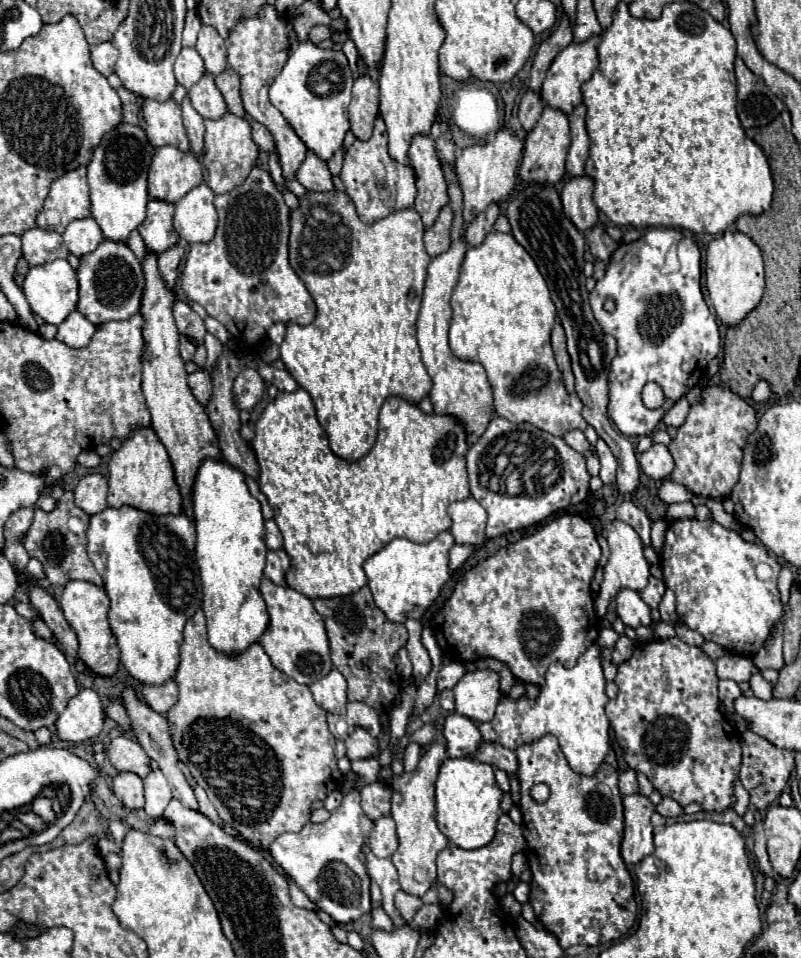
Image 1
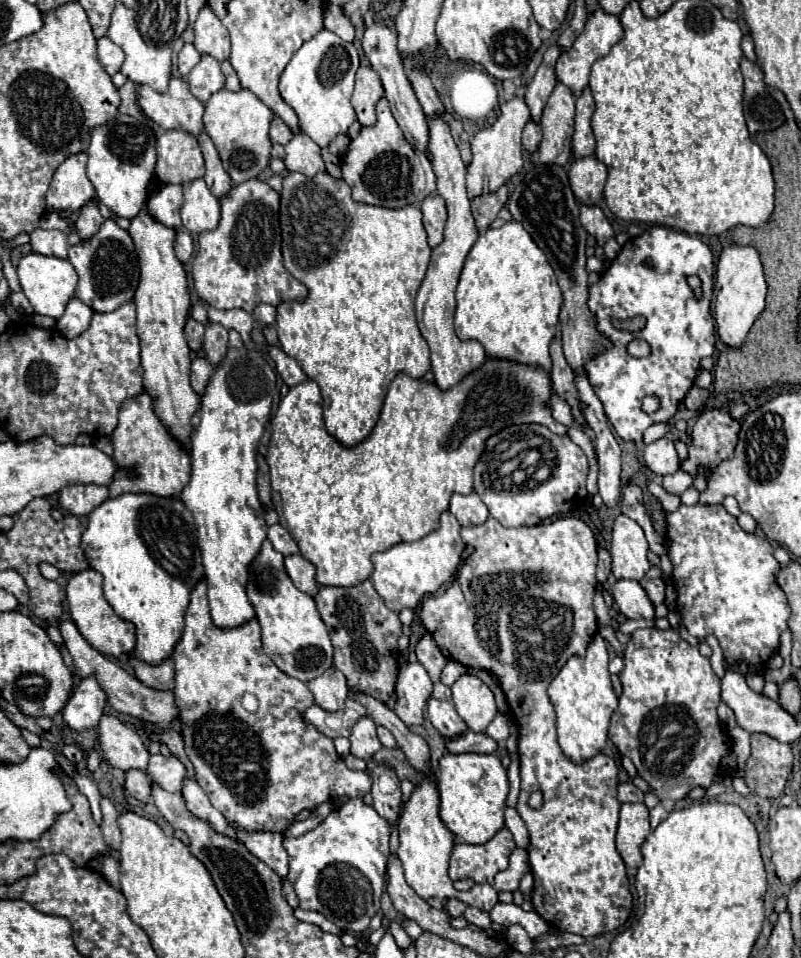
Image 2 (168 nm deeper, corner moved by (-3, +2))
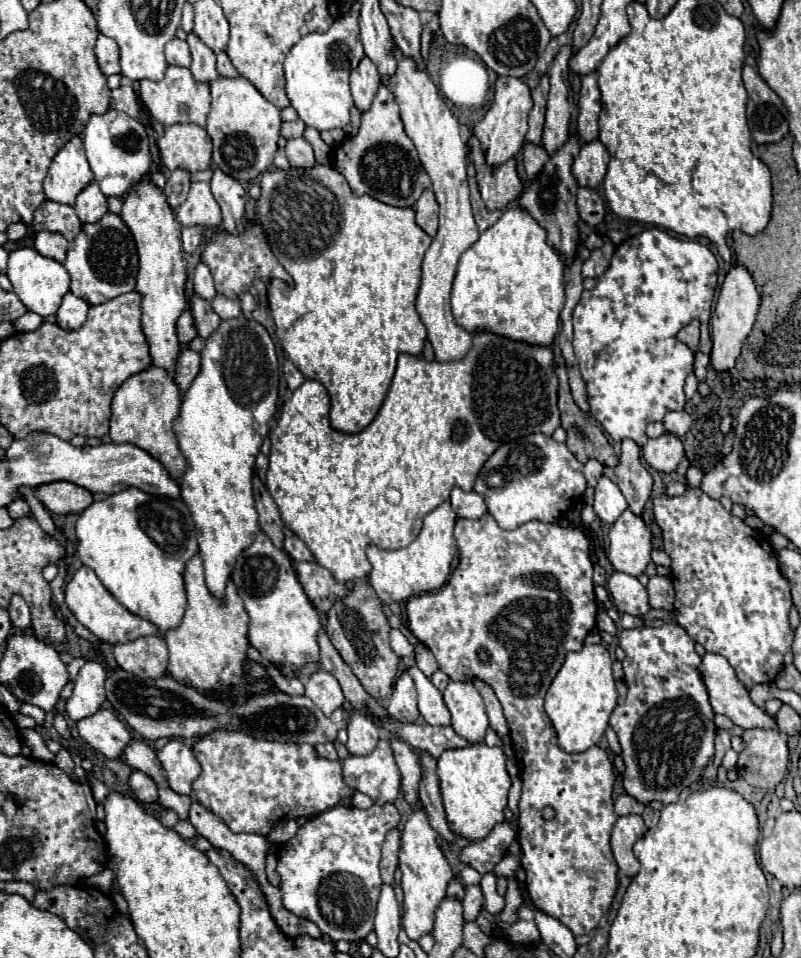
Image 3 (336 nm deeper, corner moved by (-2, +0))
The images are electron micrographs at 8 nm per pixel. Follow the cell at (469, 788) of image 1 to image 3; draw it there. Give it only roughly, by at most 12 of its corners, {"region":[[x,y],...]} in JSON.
{"region":[[500,745],[446,749],[436,773],[450,829],[478,841],[512,783]]}

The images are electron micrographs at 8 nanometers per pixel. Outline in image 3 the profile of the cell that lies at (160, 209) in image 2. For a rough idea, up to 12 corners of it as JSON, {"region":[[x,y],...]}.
{"region":[[170,171],[164,193],[172,207],[186,201],[190,171]]}

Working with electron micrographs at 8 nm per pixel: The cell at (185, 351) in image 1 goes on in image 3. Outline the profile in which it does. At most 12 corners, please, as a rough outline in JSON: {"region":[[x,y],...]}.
{"region":[[190,309],[176,321],[176,335],[190,343],[198,333]]}

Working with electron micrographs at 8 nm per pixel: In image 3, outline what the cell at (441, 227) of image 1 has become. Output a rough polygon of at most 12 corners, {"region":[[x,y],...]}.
{"region":[[432,189],[414,203],[416,223],[434,237],[438,203]]}

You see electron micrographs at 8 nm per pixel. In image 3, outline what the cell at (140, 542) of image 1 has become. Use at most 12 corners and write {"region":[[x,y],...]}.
{"region":[[136,487],[88,505],[76,555],[160,633],[198,553],[182,499]]}

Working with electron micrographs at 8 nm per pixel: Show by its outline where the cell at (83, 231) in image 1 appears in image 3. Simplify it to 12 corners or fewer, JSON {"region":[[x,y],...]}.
{"region":[[94,179],[78,193],[74,209],[82,223],[108,211]]}

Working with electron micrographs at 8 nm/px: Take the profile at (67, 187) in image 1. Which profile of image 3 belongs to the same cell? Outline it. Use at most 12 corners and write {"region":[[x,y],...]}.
{"region":[[76,135],[54,155],[44,179],[50,201],[74,205],[92,177]]}

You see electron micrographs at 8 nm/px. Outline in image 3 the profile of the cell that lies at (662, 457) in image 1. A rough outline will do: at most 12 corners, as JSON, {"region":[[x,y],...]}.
{"region":[[676,435],[648,439],[642,453],[656,471],[672,473],[684,457]]}

